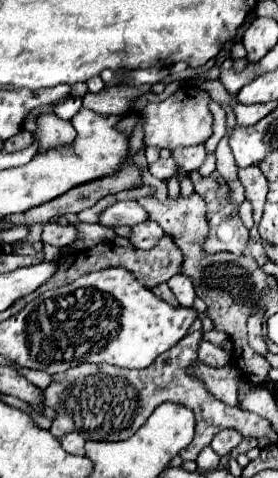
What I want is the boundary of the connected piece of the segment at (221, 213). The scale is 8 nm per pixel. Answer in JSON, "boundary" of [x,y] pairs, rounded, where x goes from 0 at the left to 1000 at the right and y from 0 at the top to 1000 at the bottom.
{"boundary":[[[687,358],[680,370],[687,370],[687,383],[701,391],[701,404],[723,408],[723,416],[745,425],[745,458],[752,458],[759,479],[752,479],[752,496],[737,504],[737,525],[752,525],[752,529],[824,525],[824,529],[867,533],[881,525],[888,504],[896,504],[896,483],[853,446],[853,425],[824,421],[831,395],[824,395],[817,379],[781,358],[766,358],[752,370],[730,370],[709,358]]]}

